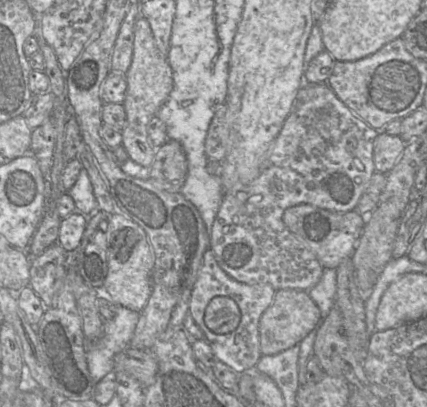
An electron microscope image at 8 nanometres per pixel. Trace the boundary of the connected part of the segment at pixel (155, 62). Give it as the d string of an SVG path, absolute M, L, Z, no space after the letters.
M143 16L134 25L133 57L125 77L127 90L122 104L126 112L126 126L121 132L122 146L132 161L149 168L157 148L150 142L147 126L168 99L173 88L173 76L167 57L157 48L151 27Z

